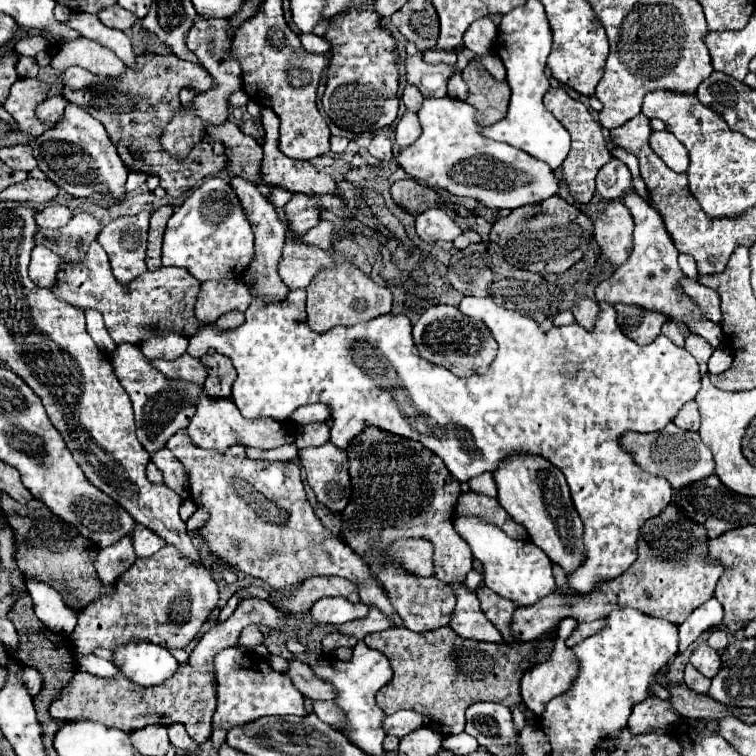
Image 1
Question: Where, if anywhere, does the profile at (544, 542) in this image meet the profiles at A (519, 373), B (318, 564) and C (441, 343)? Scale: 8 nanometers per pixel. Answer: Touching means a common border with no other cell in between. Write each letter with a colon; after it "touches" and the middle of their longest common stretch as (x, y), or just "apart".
A: touches (568, 490)
B: apart
C: apart

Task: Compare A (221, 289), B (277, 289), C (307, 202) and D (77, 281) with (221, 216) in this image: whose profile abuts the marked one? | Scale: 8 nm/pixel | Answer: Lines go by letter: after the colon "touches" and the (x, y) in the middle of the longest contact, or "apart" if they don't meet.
A: touches (221, 279)
B: touches (247, 219)
C: apart
D: touches (185, 269)

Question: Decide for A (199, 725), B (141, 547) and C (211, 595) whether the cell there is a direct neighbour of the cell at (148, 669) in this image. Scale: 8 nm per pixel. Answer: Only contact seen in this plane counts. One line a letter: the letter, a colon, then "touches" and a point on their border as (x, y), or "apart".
A: touches (150, 685)
B: apart
C: touches (144, 640)

